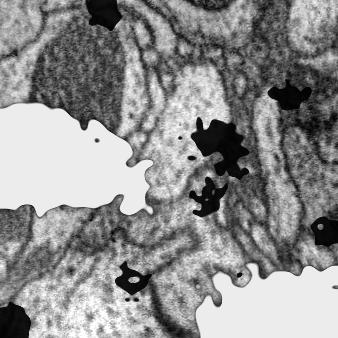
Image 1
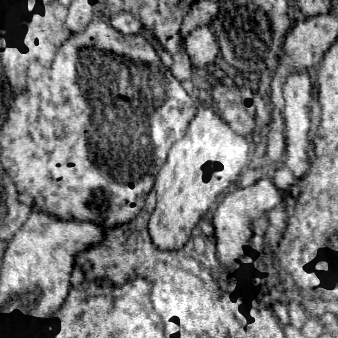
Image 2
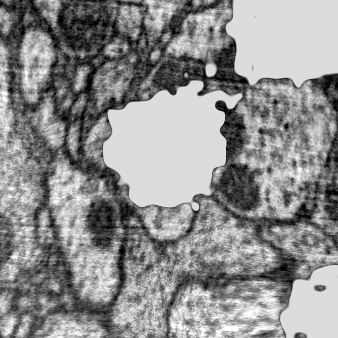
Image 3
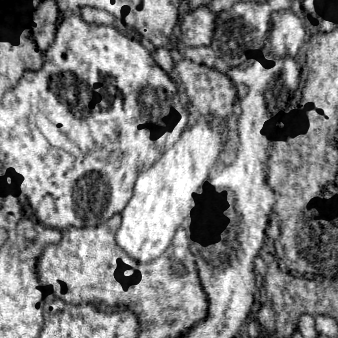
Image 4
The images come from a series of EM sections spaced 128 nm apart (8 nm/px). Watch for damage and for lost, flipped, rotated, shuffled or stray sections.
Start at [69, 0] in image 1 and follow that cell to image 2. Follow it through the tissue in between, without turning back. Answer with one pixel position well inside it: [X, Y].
[83, 9]

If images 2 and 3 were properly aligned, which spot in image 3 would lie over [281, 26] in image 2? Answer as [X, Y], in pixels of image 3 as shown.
[50, 10]

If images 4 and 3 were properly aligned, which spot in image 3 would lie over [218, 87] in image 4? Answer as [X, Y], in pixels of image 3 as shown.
[101, 78]

